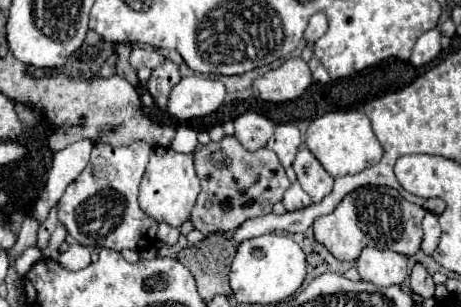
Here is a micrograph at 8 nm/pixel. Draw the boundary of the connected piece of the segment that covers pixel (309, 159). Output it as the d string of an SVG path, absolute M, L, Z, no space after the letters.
M301 149L297 153L293 161L293 169L299 185L305 189L305 193L311 195L315 203L319 203L323 197L331 193L333 177L323 169L323 165L315 159L315 155L309 149Z

